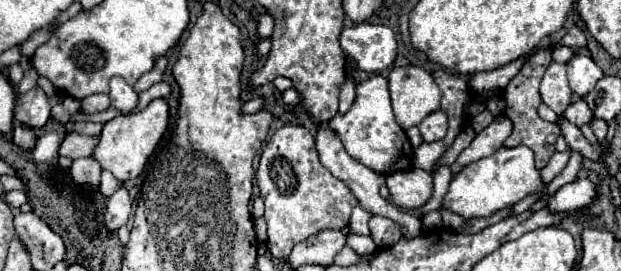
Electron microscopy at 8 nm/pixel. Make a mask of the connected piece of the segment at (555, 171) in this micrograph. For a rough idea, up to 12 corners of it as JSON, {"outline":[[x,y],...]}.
{"outline":[[556,152],[540,172],[544,184],[566,168],[572,152]]}

